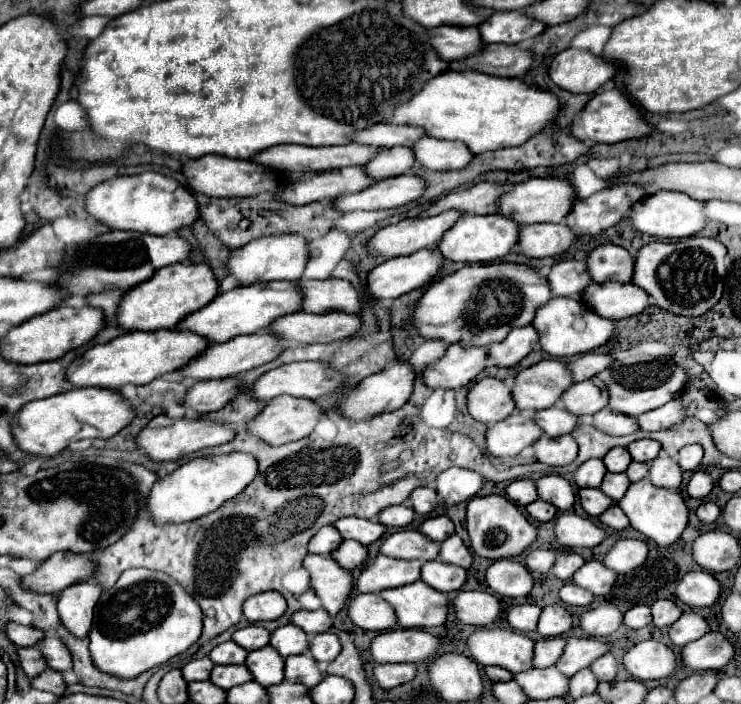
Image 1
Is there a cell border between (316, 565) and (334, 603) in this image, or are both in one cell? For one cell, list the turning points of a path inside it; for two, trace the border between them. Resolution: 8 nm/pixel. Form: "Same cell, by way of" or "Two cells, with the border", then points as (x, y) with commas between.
Same cell, by way of (342, 583), (337, 603)

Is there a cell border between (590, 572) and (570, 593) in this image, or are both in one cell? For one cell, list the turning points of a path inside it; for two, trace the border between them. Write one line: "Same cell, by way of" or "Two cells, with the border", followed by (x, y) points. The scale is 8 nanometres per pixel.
Two cells, with the border (572, 581), (574, 581), (574, 584), (577, 584), (582, 588), (588, 589), (595, 596)

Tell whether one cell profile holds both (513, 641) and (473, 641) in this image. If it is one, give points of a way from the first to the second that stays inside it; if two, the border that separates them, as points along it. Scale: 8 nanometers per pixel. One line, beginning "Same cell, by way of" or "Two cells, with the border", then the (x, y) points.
Same cell, by way of (493, 640)

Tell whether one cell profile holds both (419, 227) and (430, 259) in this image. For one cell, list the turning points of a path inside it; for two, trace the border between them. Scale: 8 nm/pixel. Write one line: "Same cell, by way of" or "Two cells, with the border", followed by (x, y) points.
Two cells, with the border (382, 260), (386, 261), (390, 258), (395, 258), (396, 256), (408, 255), (412, 252), (423, 250), (424, 248), (432, 249), (437, 247)

